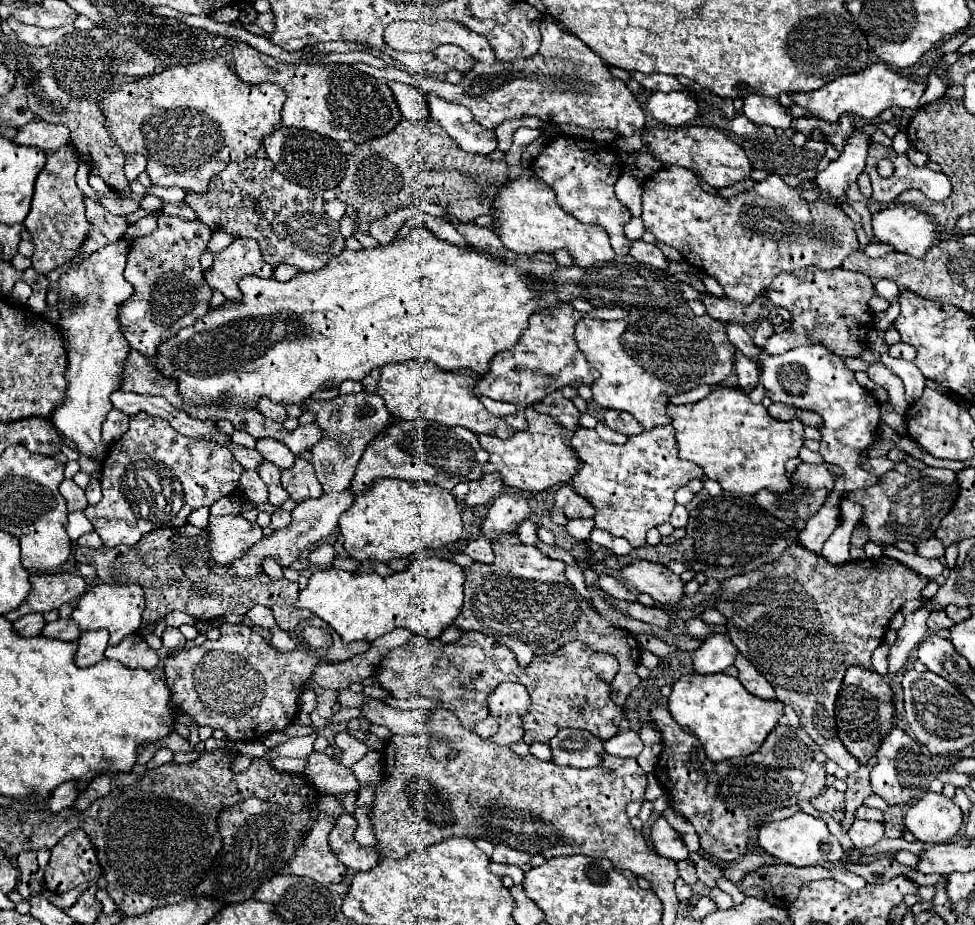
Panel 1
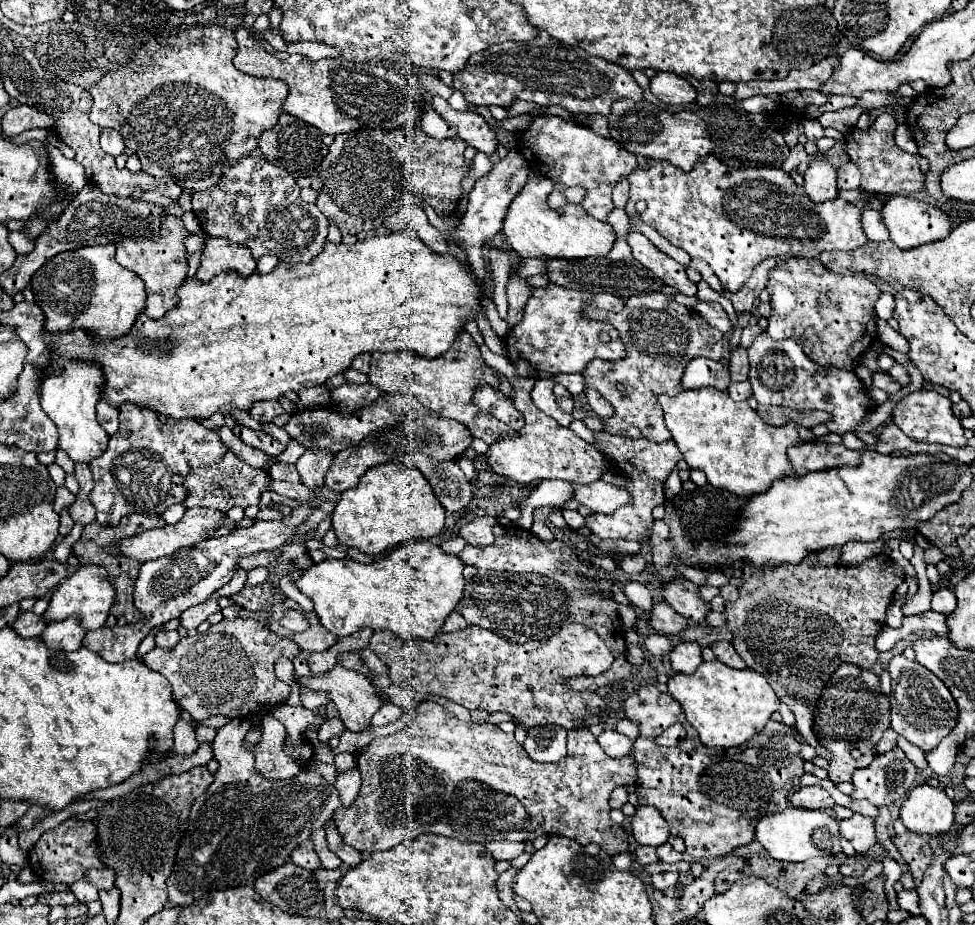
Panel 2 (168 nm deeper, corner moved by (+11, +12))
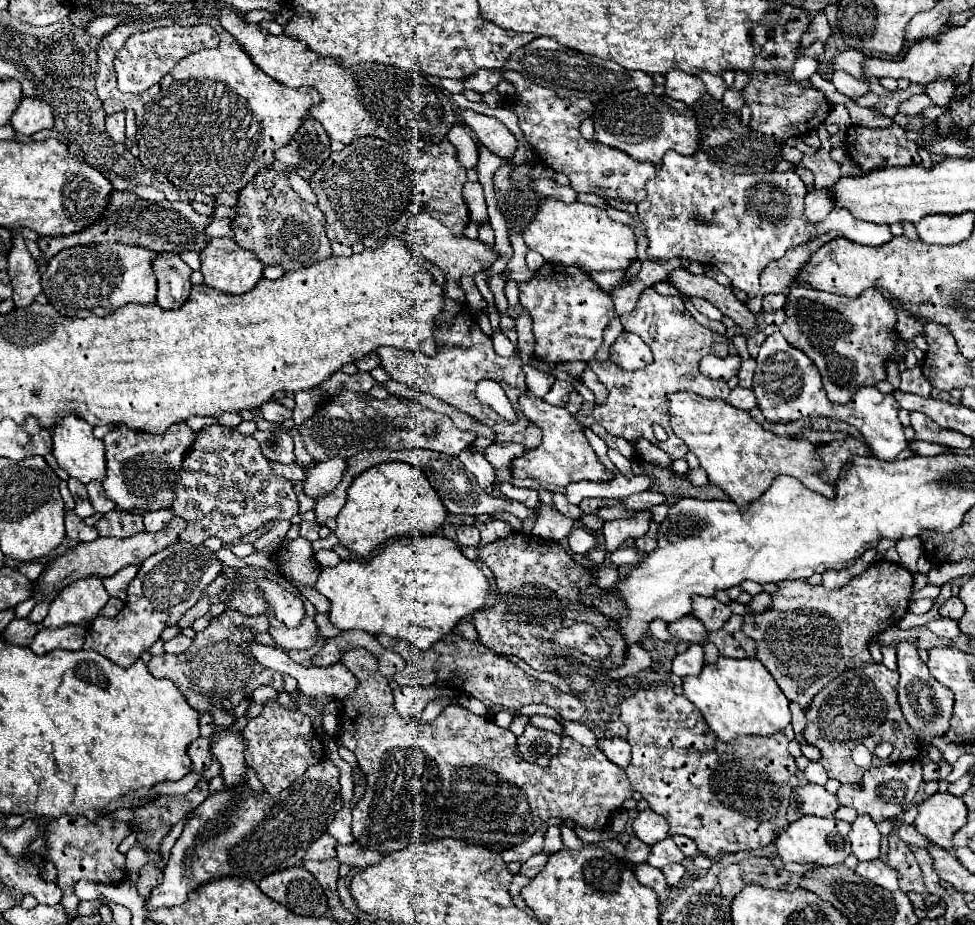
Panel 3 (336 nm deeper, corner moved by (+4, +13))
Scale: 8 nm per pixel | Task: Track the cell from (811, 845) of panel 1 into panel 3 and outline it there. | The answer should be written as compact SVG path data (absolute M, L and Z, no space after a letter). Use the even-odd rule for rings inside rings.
M802 816L796 822L790 822L774 840L778 856L782 862L814 862L820 866L832 866L832 864L842 864L846 856L852 852L850 842L848 842L848 832L850 824L836 820L834 816L818 818L818 816Z

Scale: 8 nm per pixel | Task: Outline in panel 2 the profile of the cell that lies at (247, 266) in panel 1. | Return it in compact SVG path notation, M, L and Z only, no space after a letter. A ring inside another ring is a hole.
M207 237L205 251L201 255L201 265L195 277L203 283L211 281L223 271L235 271L239 277L255 273L257 261L253 259L249 247L237 245L225 237Z

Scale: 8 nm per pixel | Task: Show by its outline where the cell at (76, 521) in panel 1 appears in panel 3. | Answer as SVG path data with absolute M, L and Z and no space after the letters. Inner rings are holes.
M88 576L72 582L50 604L50 612L44 618L44 626L64 626L64 624L80 624L82 620L90 620L100 614L104 604L110 600L102 578Z

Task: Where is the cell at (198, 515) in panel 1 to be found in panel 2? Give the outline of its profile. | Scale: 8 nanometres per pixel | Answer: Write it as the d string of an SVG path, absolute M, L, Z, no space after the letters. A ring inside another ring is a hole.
M177 503L177 505L169 507L165 513L161 513L161 519L163 519L167 525L173 525L173 523L177 523L183 515L185 515L185 507Z

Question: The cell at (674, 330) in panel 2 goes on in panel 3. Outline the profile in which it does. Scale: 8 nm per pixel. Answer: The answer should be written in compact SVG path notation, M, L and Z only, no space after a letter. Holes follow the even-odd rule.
M648 286L640 294L636 310L620 316L620 320L622 320L622 326L626 332L636 332L650 346L650 350L654 354L654 362L648 364L646 368L630 372L630 370L616 366L610 360L589 361L588 368L594 370L598 374L598 378L604 380L606 388L610 390L606 404L594 408L592 414L602 428L606 428L614 436L626 438L628 442L634 442L640 436L652 442L654 440L652 422L658 422L668 432L668 440L660 442L658 446L664 448L668 454L672 454L674 460L686 458L688 446L680 438L674 436L670 427L668 394L674 394L680 390L692 390L706 398L728 400L730 388L724 388L724 382L706 378L698 370L700 358L706 354L714 354L716 344L720 344L720 342L726 344L726 336L722 338L722 334L712 332L710 328L696 322L696 318L686 310L680 296L662 296L652 286Z

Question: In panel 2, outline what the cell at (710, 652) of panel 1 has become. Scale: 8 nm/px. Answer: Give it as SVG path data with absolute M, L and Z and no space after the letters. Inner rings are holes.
M679 643L671 651L671 667L675 673L693 673L701 663L701 645L697 643Z

